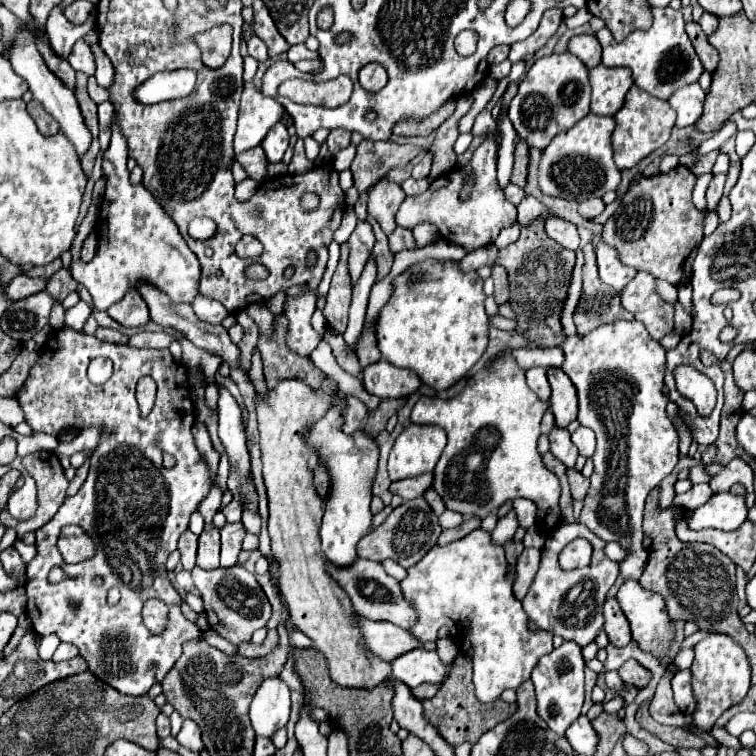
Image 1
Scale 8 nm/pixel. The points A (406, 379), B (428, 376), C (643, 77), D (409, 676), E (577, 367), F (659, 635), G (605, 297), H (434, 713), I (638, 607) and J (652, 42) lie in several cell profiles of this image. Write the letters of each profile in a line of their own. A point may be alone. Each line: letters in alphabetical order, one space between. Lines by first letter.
A
B
C J
D
E
F I
G
H

